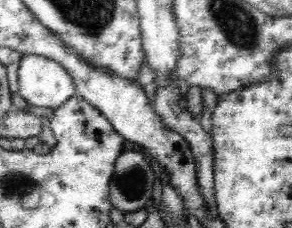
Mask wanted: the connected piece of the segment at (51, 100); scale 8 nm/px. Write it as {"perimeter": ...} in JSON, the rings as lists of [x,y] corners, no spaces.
{"perimeter":[[[19,56],[18,94],[35,107],[56,108],[76,93],[67,68],[47,56]]]}

